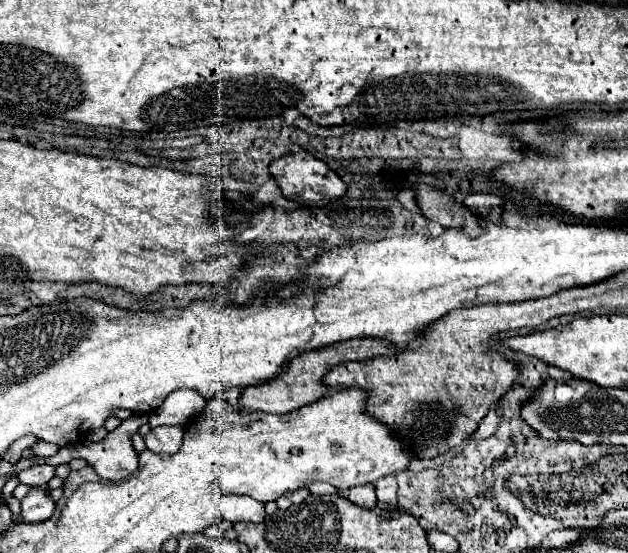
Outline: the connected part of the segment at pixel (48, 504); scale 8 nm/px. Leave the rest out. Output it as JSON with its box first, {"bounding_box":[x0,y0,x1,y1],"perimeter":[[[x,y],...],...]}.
{"bounding_box":[21,489,55,523],"perimeter":[[[31,489],[29,495],[21,501],[21,521],[23,523],[41,523],[47,521],[55,511],[55,501],[45,489]]]}

